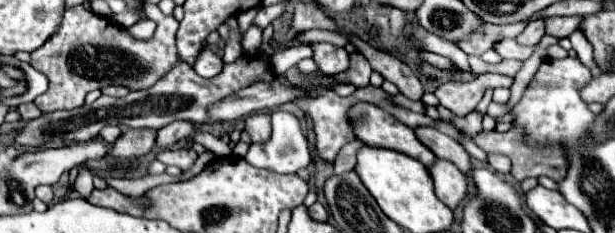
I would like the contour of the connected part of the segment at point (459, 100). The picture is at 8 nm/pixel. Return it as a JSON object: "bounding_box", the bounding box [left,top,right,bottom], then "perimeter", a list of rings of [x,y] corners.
{"bounding_box":[434,74,514,116],"perimeter":[[[480,74],[472,82],[446,82],[434,94],[444,108],[454,112],[456,116],[466,116],[476,108],[488,88],[510,88],[512,84],[514,78],[510,76]]]}

